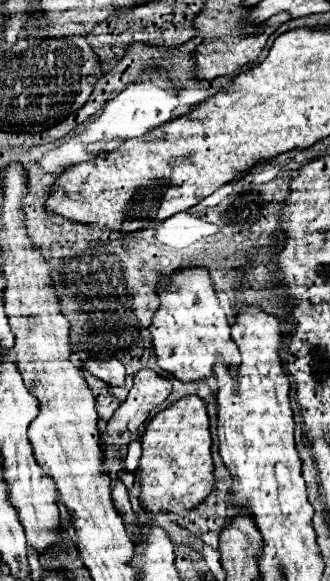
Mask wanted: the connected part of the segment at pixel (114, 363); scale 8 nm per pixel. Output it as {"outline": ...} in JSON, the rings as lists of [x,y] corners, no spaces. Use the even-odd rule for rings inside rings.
{"outline":[[[107,358],[107,360],[89,360],[85,362],[85,368],[101,378],[103,382],[111,386],[125,386],[125,366],[117,358]]]}

